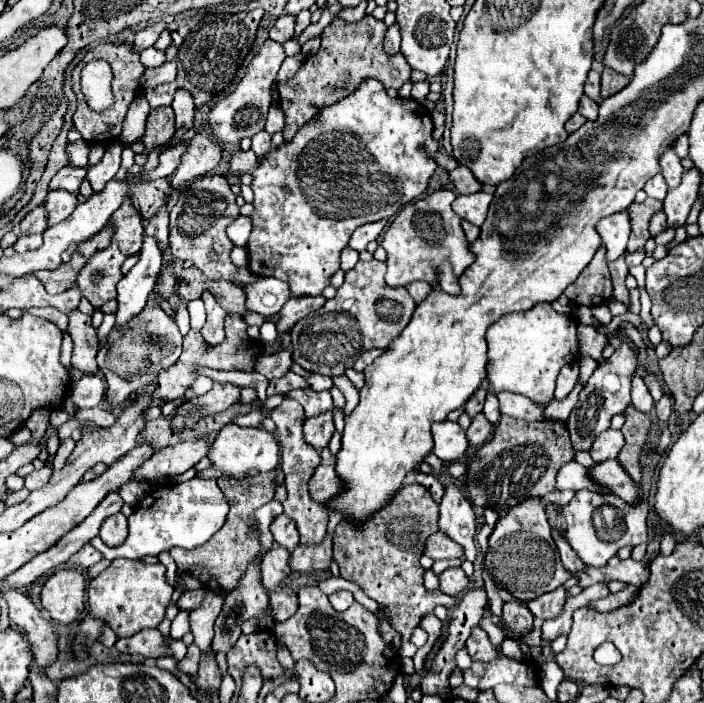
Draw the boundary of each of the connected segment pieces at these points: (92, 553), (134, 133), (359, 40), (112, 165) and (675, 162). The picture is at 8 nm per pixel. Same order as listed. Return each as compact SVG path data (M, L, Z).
M85 544L85 548L81 548L81 550L75 554L75 558L73 558L73 560L69 560L67 564L63 564L63 566L77 564L77 566L81 566L81 568L89 568L89 566L93 566L93 564L101 562L101 560L103 560L103 554L101 554L101 552L97 552L91 544Z
M137 96L133 100L133 104L127 110L127 116L123 120L123 132L121 132L121 142L123 144L131 144L137 138L143 136L145 132L145 120L149 114L149 102L145 96Z
M363 16L355 24L347 24L335 18L323 32L321 32L321 48L317 54L305 58L297 74L279 84L279 104L285 112L285 128L283 138L291 142L297 130L313 120L323 106L331 106L337 100L345 98L359 86L363 78L375 78L385 88L399 90L405 82L411 82L413 68L405 62L403 54L387 56L383 50L387 26L373 16Z
M120 142L115 143L106 150L99 164L95 164L87 170L87 180L91 182L93 190L105 188L105 182L109 182L117 174L121 166L122 150L123 145Z
M669 146L669 148L665 150L665 154L661 156L659 164L661 164L661 174L665 176L669 188L679 186L681 174L683 174L683 166L681 166L681 160L679 160L679 156L675 154L675 148L673 148L673 146Z

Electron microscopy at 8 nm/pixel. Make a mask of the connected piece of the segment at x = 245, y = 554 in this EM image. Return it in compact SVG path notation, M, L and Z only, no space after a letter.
M263 472L251 478L243 478L241 482L233 482L233 478L219 478L217 484L229 502L227 520L221 526L221 530L217 530L217 534L213 534L213 538L205 546L199 546L197 550L177 550L177 548L169 550L169 554L177 562L175 588L181 586L181 576L189 574L195 580L199 580L203 588L217 594L225 594L233 590L235 586L239 586L241 576L247 572L249 564L257 558L261 550L261 544L255 544L255 538L253 538L253 530L257 530L255 510L273 498L275 472Z

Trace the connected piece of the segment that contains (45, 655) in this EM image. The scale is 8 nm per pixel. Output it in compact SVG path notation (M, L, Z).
M5 594L5 602L9 604L11 622L21 626L29 634L29 644L33 648L37 668L45 670L57 658L57 640L53 624L23 594Z

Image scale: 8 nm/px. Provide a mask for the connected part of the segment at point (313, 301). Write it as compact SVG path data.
M291 296L289 302L281 308L281 320L277 322L277 330L289 330L295 322L305 318L309 312L315 312L323 304L323 296Z

